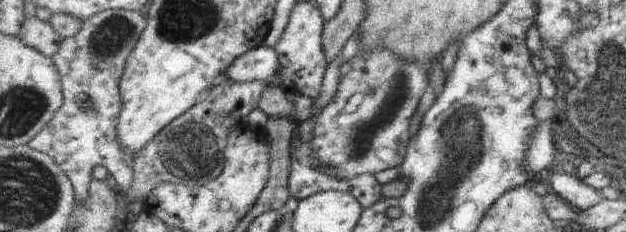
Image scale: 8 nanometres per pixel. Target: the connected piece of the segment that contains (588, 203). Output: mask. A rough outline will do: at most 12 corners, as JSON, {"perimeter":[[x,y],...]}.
{"perimeter":[[550,173],[548,188],[581,211],[605,199],[572,174]]}

